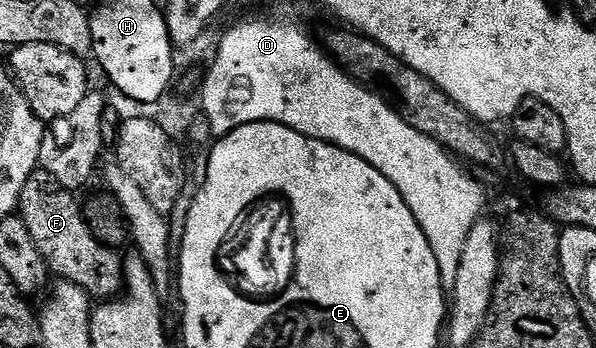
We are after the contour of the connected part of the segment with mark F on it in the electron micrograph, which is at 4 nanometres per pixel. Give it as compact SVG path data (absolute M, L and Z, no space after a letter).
M41 168L32 172L18 197L17 217L24 220L32 240L55 279L71 282L94 300L113 300L123 293L123 259L117 249L100 244L86 223L86 215L75 195L65 190L51 174Z

